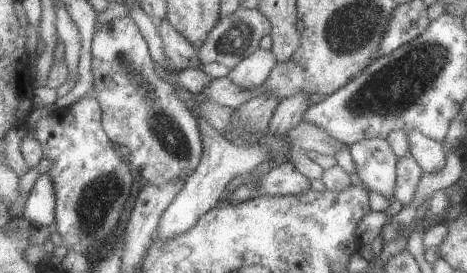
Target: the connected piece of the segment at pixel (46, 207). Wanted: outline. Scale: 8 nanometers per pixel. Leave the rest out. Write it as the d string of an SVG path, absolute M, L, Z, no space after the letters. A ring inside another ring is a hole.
M50 171L44 173L34 186L26 207L26 217L34 225L52 227L57 223L58 195L56 185Z

